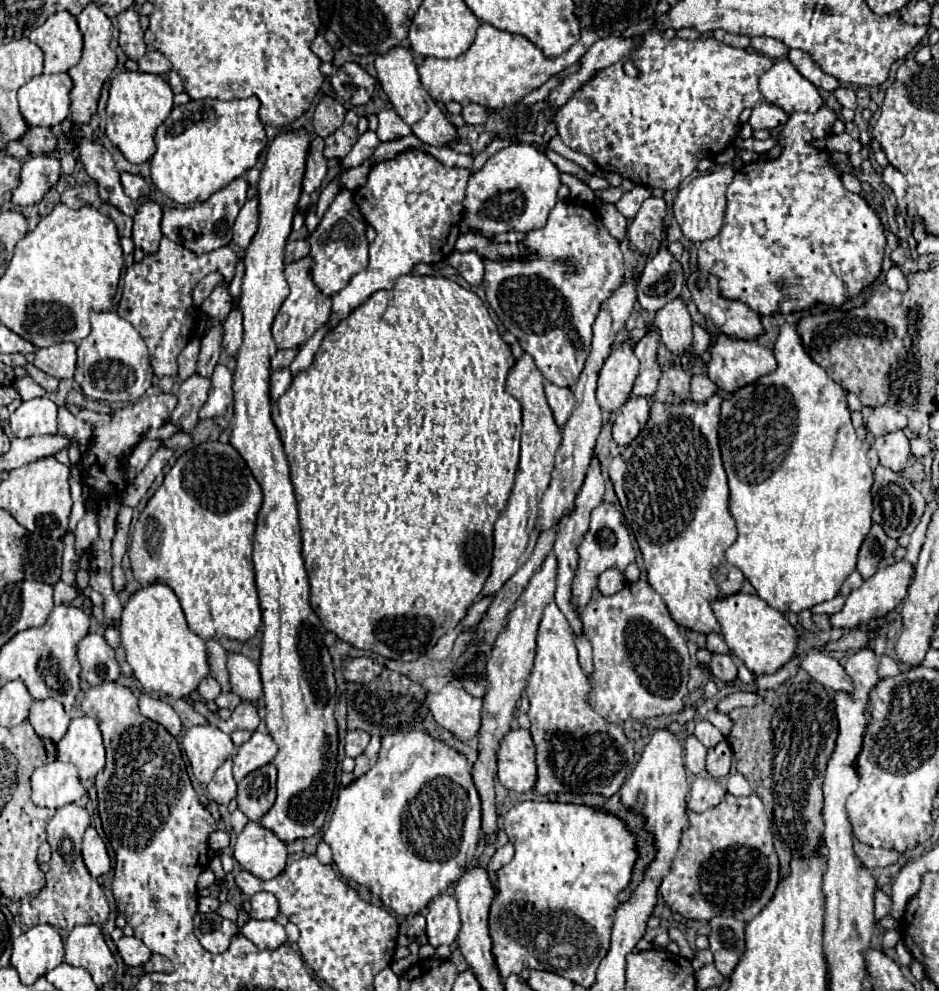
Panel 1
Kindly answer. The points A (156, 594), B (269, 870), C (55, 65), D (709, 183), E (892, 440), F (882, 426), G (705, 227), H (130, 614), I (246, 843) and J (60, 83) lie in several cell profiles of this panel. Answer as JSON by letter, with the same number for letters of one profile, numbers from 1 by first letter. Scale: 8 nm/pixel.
{"A":1,"B":2,"C":3,"D":4,"E":5,"F":6,"G":4,"H":1,"I":2,"J":7}

